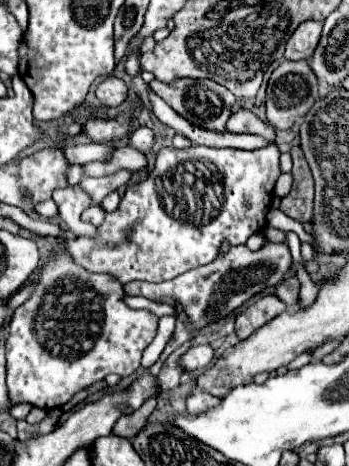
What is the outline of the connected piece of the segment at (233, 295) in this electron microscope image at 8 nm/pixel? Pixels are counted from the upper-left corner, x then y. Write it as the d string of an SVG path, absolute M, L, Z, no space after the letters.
M267 242L257 252L251 252L247 246L233 246L229 254L217 256L211 264L199 266L199 270L189 270L187 274L173 278L171 282L163 282L163 284L129 282L123 288L125 294L129 296L145 296L155 302L161 302L161 298L173 298L183 306L189 322L197 330L201 330L229 316L233 310L243 306L247 300L251 300L255 294L263 292L265 288L273 288L279 282L283 282L291 264L293 258L285 242Z

